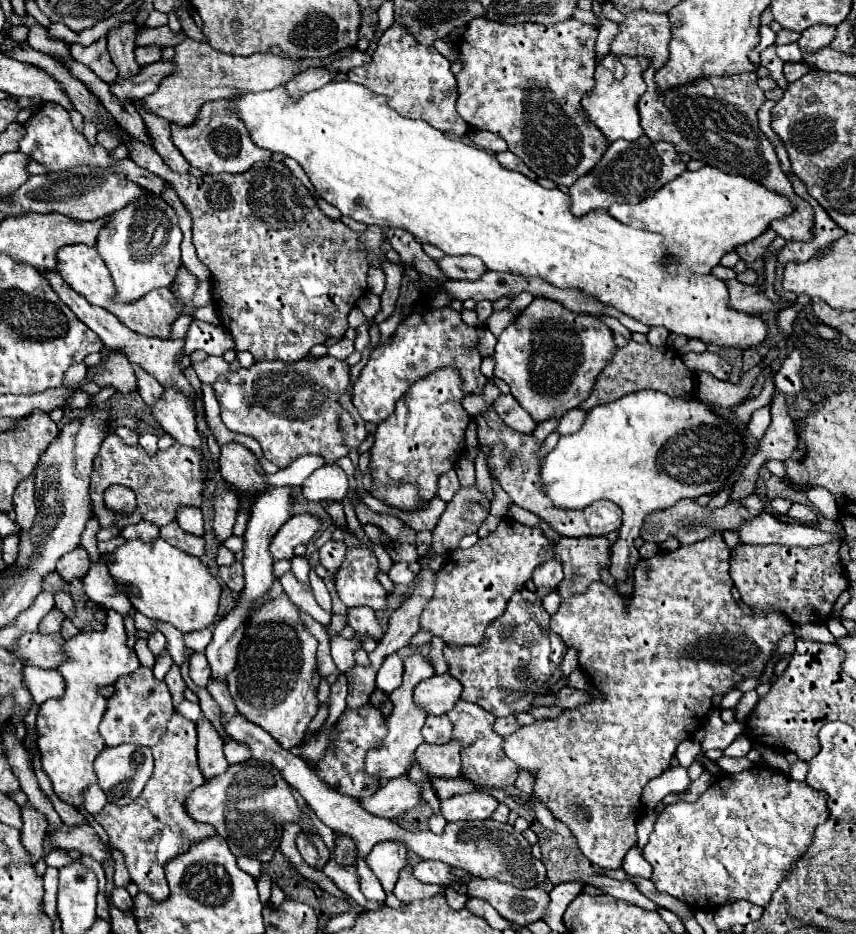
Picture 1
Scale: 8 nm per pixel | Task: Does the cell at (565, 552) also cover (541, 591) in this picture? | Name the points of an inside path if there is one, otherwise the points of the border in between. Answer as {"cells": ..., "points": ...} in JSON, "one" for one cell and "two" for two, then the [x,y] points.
{"cells":"two","points":[[555,558],[561,564],[564,573],[564,579],[560,582],[560,584],[558,584],[557,589]]}

